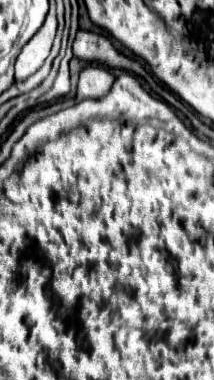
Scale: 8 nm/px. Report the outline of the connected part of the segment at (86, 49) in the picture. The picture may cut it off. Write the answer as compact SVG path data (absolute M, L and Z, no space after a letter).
M79 29L72 45L72 52L74 57L82 61L100 61L108 67L126 69L126 71L132 71L134 75L140 75L140 63L130 61L128 57L118 53L112 41L104 35Z

